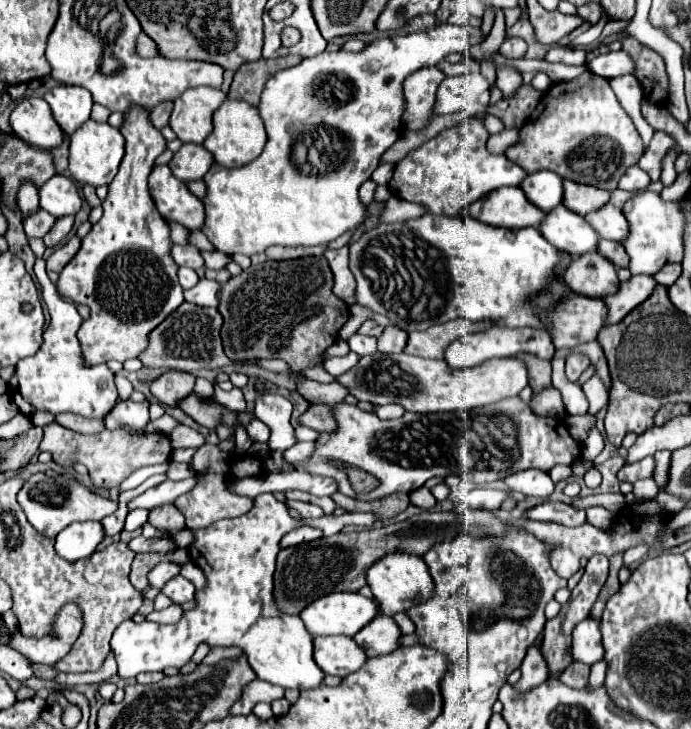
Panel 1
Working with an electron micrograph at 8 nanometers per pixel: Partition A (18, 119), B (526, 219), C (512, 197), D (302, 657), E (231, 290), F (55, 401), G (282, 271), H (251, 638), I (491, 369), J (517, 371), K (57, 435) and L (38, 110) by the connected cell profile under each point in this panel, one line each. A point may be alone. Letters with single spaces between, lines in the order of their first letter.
A L
B C
D H
E G
F
I J
K

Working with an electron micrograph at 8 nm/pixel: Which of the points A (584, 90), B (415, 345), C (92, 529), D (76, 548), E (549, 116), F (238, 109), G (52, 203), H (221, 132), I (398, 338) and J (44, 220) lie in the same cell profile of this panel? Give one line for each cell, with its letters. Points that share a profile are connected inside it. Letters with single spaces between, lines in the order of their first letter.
A E
B
C D
F H
G
I
J

